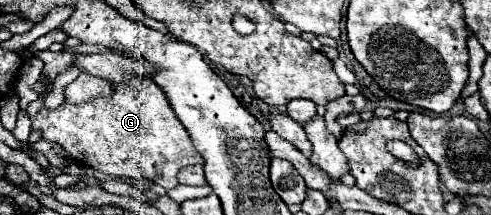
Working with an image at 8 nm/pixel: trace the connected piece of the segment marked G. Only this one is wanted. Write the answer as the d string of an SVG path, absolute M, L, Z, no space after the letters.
M128 74L126 82L112 84L114 90L110 96L98 96L82 104L62 102L56 110L42 108L32 116L32 128L38 130L44 140L60 144L82 166L126 180L146 178L166 190L174 188L180 168L204 162L200 152L172 112L164 92L152 80Z

